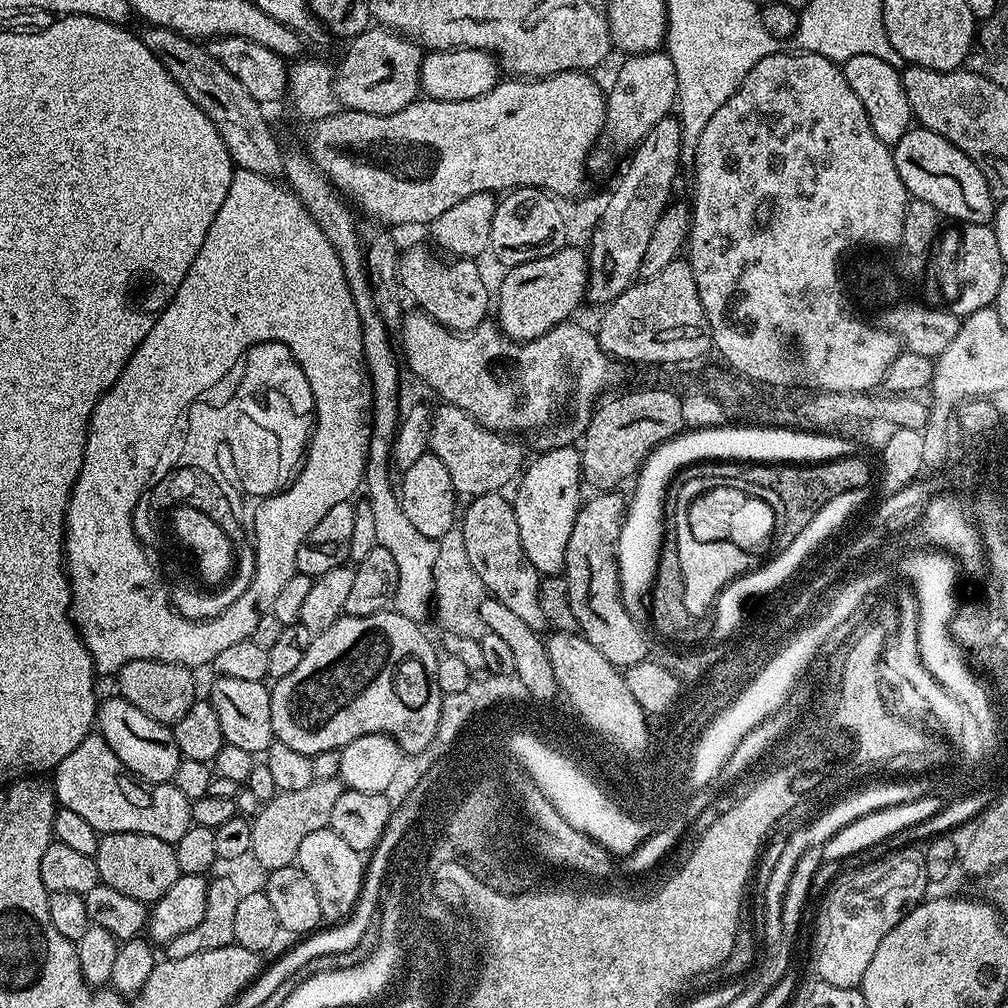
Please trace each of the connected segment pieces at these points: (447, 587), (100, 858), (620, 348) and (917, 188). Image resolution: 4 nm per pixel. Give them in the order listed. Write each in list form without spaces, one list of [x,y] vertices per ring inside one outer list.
[[[457,526],[448,530],[438,542],[438,546],[439,558],[434,568],[434,614],[437,614],[441,626],[446,631],[456,636],[478,640],[486,630],[480,612],[481,602],[486,598],[486,589],[470,563],[465,538],[460,528]]]
[[[105,832],[100,836],[95,857],[101,884],[145,902],[160,900],[162,894],[166,894],[166,890],[170,890],[170,886],[174,886],[176,879],[182,875],[175,847],[150,834]]]
[[[677,258],[654,278],[633,283],[621,296],[603,309],[604,317],[598,327],[598,339],[609,356],[620,360],[633,360],[636,364],[684,364],[704,356],[713,347],[712,331],[702,310],[702,298],[698,298],[698,282],[694,282],[694,270],[687,259]]]
[[[919,126],[909,128],[906,134],[892,148],[894,166],[898,170],[898,178],[906,186],[909,197],[930,202],[941,217],[952,222],[966,224],[992,224],[996,219],[998,201],[992,197],[990,186],[978,170],[978,166],[958,146],[954,146],[942,134],[934,134],[934,130],[926,130]]]

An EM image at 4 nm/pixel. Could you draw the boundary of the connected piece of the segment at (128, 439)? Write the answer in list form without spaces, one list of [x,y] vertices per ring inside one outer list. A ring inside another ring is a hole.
[[[236,168],[232,173],[230,194],[226,194],[226,202],[222,202],[222,210],[218,210],[218,218],[214,218],[214,222],[206,234],[206,242],[202,242],[202,250],[198,250],[186,278],[182,278],[182,286],[178,286],[174,298],[165,306],[164,311],[160,313],[160,317],[154,322],[150,334],[146,334],[146,338],[136,347],[134,354],[126,362],[122,374],[114,381],[107,392],[102,393],[100,400],[94,406],[92,417],[88,423],[88,437],[86,438],[82,470],[72,487],[72,493],[68,499],[66,518],[64,519],[64,562],[68,573],[68,584],[72,588],[72,607],[70,609],[72,623],[75,624],[86,650],[91,654],[92,664],[97,673],[109,672],[109,674],[115,674],[119,672],[122,666],[126,666],[126,662],[134,662],[135,660],[170,662],[171,664],[180,664],[184,668],[199,670],[203,664],[204,667],[211,665],[212,660],[218,658],[218,653],[221,650],[227,650],[228,647],[243,640],[250,640],[254,634],[254,629],[258,626],[258,621],[267,612],[272,611],[274,598],[278,598],[278,594],[286,587],[286,582],[290,582],[290,578],[297,575],[296,555],[298,554],[298,546],[302,546],[302,538],[306,538],[306,534],[310,534],[310,530],[314,530],[314,526],[318,526],[319,520],[326,515],[326,510],[330,510],[330,506],[338,506],[338,502],[352,500],[355,497],[355,492],[361,491],[364,467],[368,461],[368,443],[372,437],[373,407],[372,383],[368,381],[368,367],[364,365],[362,326],[358,318],[358,308],[354,306],[354,298],[350,286],[346,282],[342,262],[338,258],[334,246],[330,246],[330,238],[326,238],[326,234],[322,234],[318,222],[314,222],[314,218],[310,218],[306,206],[291,188],[257,172],[251,172],[245,168]],[[271,340],[282,342],[285,348],[290,349],[296,355],[296,360],[302,366],[302,374],[306,374],[306,382],[310,382],[310,390],[316,403],[316,419],[312,429],[312,438],[302,461],[302,467],[297,471],[292,483],[287,488],[277,492],[275,496],[266,496],[255,505],[256,517],[254,515],[251,517],[250,532],[254,537],[256,573],[253,574],[248,589],[233,604],[223,605],[220,608],[218,618],[213,620],[203,618],[187,620],[182,613],[175,612],[171,608],[173,605],[170,603],[170,592],[166,584],[164,588],[165,577],[156,572],[154,566],[148,561],[145,545],[140,545],[140,540],[136,537],[136,530],[131,525],[132,511],[138,508],[140,504],[139,495],[142,494],[142,485],[150,482],[152,476],[160,467],[162,446],[170,431],[170,420],[176,420],[177,413],[186,410],[190,406],[190,402],[211,393],[208,391],[219,380],[223,381],[228,373],[239,365],[244,353],[250,346],[270,342]]]

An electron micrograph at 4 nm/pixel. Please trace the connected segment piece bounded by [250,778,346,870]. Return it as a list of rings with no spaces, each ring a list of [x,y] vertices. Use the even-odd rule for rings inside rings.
[[[337,778],[312,780],[310,786],[293,792],[277,792],[270,803],[263,805],[252,822],[251,859],[258,860],[266,870],[289,867],[296,859],[298,846],[302,846],[302,838],[306,834],[314,834],[314,830],[328,827],[330,810],[334,810],[334,802],[346,791],[343,783]]]

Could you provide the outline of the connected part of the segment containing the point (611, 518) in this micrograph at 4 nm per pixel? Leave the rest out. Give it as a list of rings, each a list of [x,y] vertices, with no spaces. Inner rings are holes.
[[[604,490],[593,500],[585,499],[580,505],[578,514],[574,518],[574,530],[570,534],[570,546],[566,546],[566,579],[568,581],[568,593],[570,594],[570,607],[574,610],[574,618],[576,619],[576,626],[579,635],[584,636],[589,642],[590,646],[594,646],[594,650],[598,650],[598,654],[602,654],[602,658],[606,658],[618,669],[629,668],[634,666],[638,662],[642,662],[640,656],[644,656],[644,634],[645,629],[641,627],[637,620],[630,618],[630,614],[626,610],[626,606],[622,602],[620,597],[620,571],[618,570],[618,562],[616,561],[616,543],[620,537],[620,531],[624,525],[624,513],[626,511],[626,500],[625,497],[619,496],[619,491],[616,490]]]

